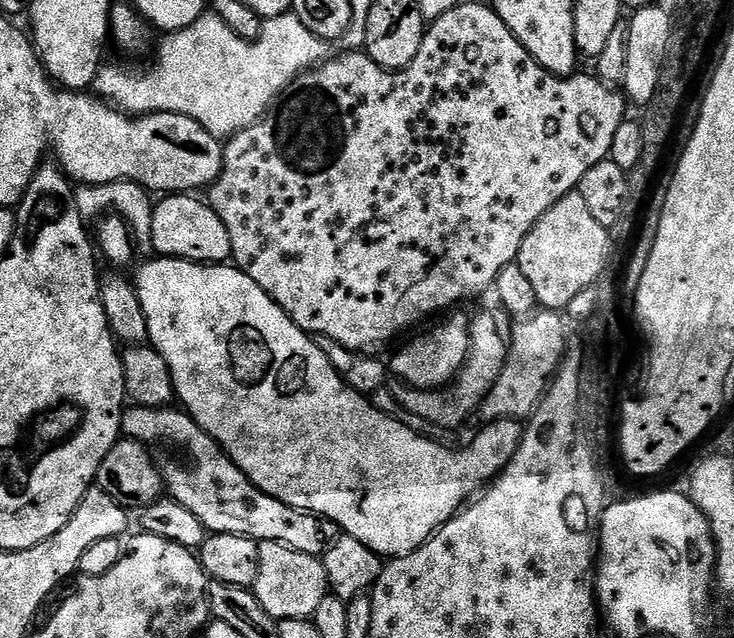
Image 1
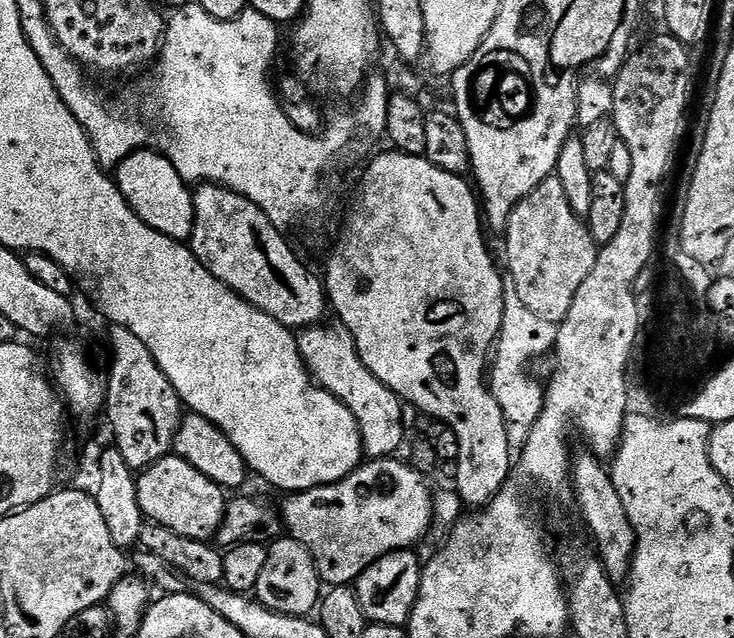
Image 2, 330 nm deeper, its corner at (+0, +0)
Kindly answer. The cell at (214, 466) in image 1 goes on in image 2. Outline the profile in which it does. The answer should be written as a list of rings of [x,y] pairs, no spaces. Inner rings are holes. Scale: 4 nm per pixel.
[[[385,458],[382,460],[369,459],[367,462],[361,463],[359,468],[355,468],[345,480],[339,480],[336,484],[320,484],[316,488],[311,488],[305,492],[294,492],[285,499],[288,501],[284,504],[284,512],[282,508],[283,527],[286,529],[287,535],[291,537],[291,539],[298,541],[302,546],[306,546],[308,551],[311,552],[314,562],[316,563],[318,574],[325,585],[355,585],[356,579],[365,572],[375,560],[391,552],[411,549],[427,535],[428,528],[431,526],[432,522],[432,501],[434,492],[433,489],[428,489],[427,482],[418,474],[420,472],[417,471],[411,463],[408,464],[403,464],[400,458]]]

